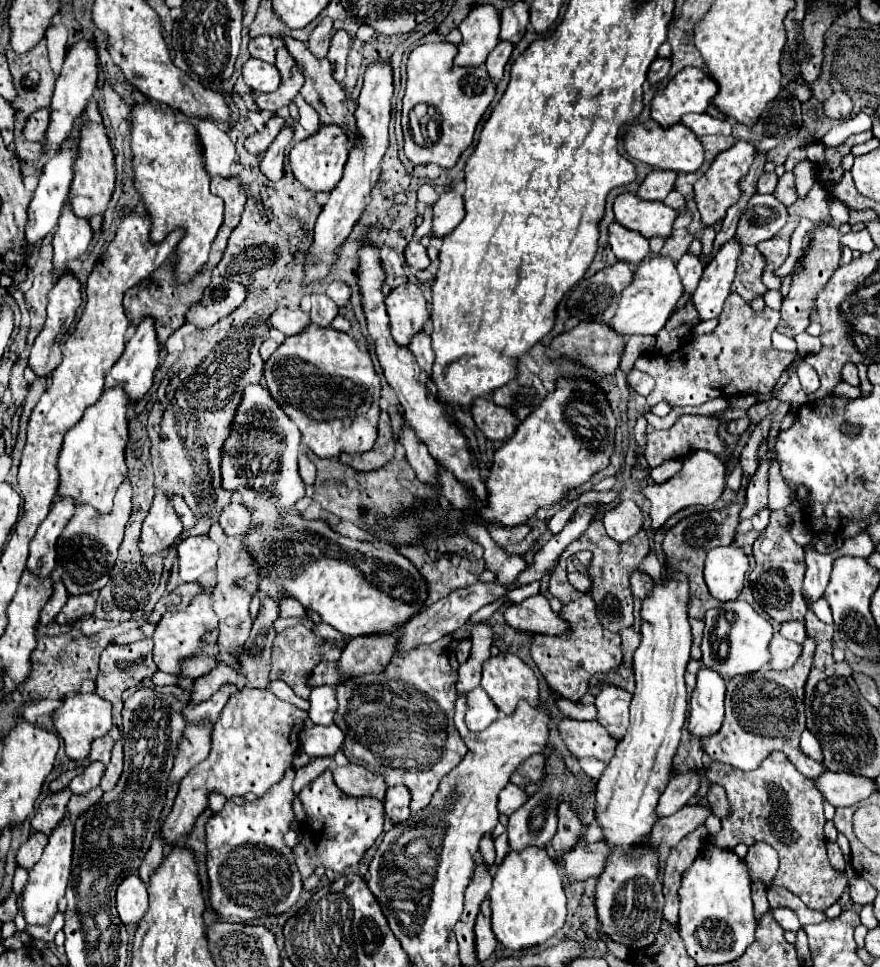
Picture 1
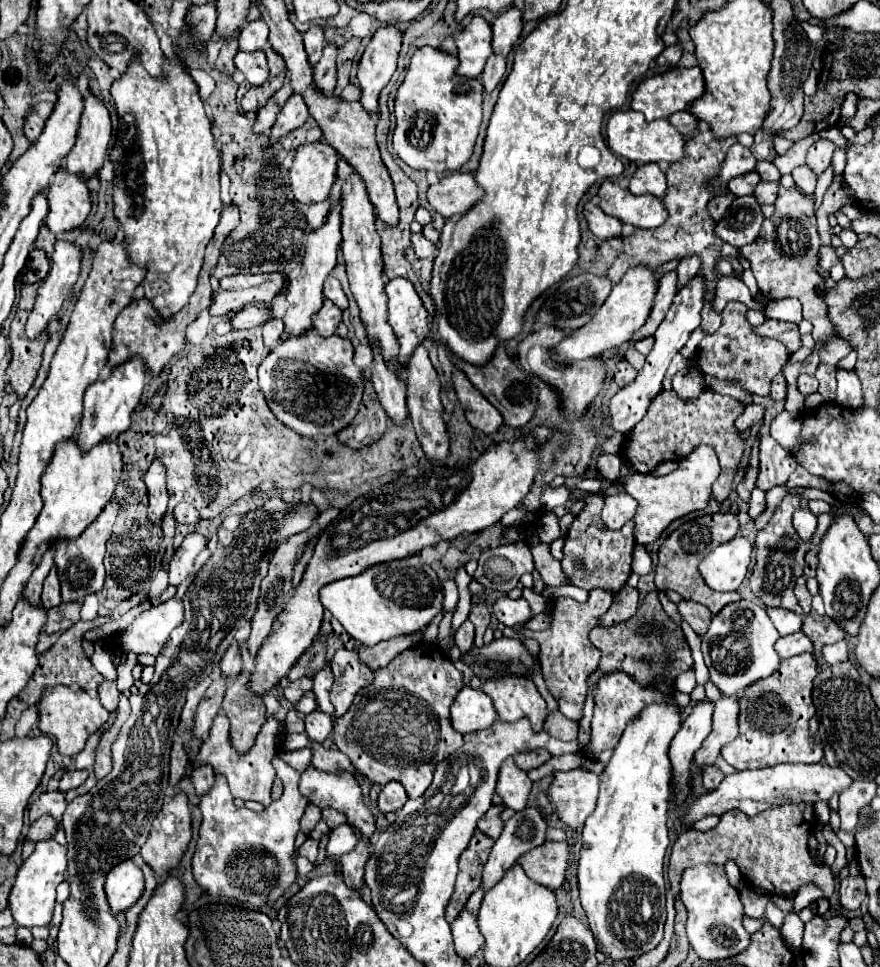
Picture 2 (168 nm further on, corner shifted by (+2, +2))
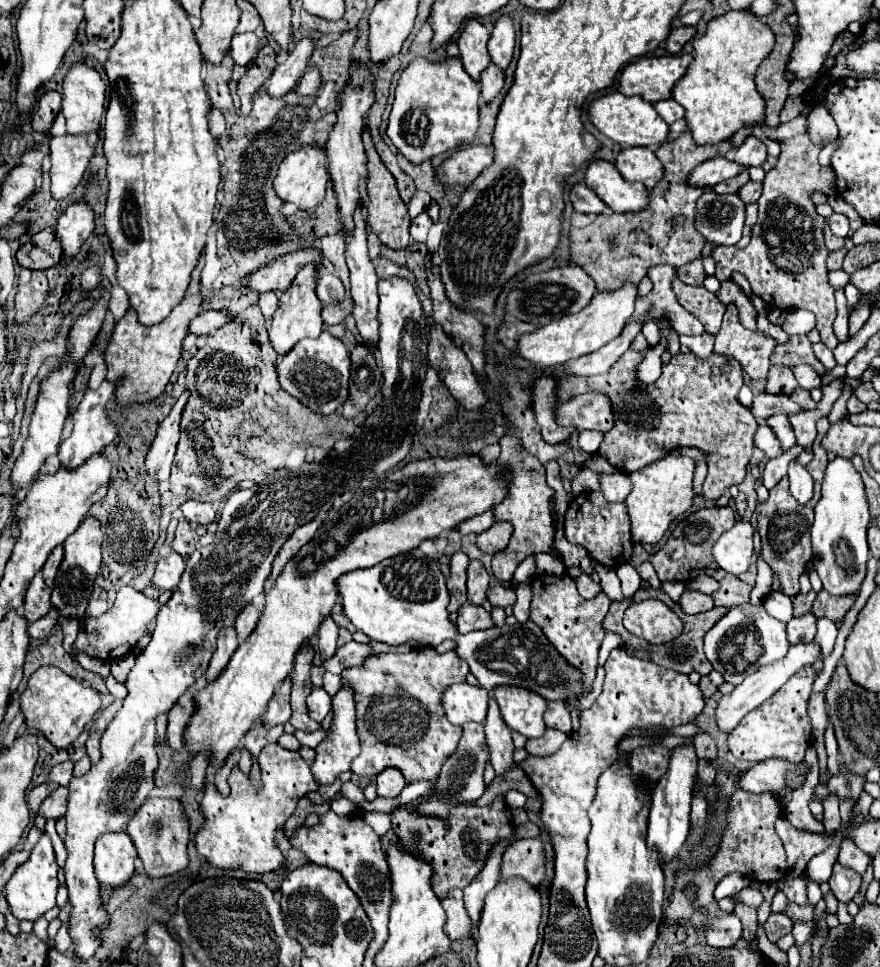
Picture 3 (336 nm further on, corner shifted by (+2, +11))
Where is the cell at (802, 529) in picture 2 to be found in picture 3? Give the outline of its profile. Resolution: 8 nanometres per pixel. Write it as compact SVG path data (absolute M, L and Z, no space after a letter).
M790 463L788 467L788 479L790 479L790 493L798 501L798 505L806 505L812 499L814 479L812 475L798 463Z

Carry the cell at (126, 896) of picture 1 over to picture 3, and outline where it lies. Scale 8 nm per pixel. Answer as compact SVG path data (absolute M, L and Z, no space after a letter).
M106 833L96 841L96 877L106 887L122 887L126 885L136 867L136 847L126 833Z

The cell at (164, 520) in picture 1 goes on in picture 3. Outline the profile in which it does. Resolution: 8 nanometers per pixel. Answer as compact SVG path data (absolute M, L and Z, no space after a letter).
M184 391L180 395L180 399L172 407L170 415L162 421L162 425L158 427L156 439L152 441L152 445L148 449L146 471L148 471L148 477L158 481L158 483L168 481L168 477L170 477L170 467L172 467L176 445L178 445L178 437L180 437L178 423L180 423L180 415L182 415L186 399L188 399L188 391Z

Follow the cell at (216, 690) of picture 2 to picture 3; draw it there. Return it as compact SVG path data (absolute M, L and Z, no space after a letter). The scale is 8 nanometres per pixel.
M230 627L228 631L220 631L220 639L218 639L218 645L216 645L216 651L212 655L212 661L210 661L210 667L206 671L206 681L216 681L220 677L220 673L226 669L230 657L234 655L238 647L238 639L236 639L236 631L234 627Z

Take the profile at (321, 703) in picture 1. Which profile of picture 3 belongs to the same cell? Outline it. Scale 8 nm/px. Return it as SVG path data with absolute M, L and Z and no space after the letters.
M326 617L318 629L318 651L320 651L320 657L322 661L330 659L334 653L336 653L336 639L338 639L338 625Z

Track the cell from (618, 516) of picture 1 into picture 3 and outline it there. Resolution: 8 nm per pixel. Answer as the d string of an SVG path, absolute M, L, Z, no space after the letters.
M612 473L612 475L600 475L602 493L610 503L622 503L626 501L626 495L632 491L632 483L624 473Z

